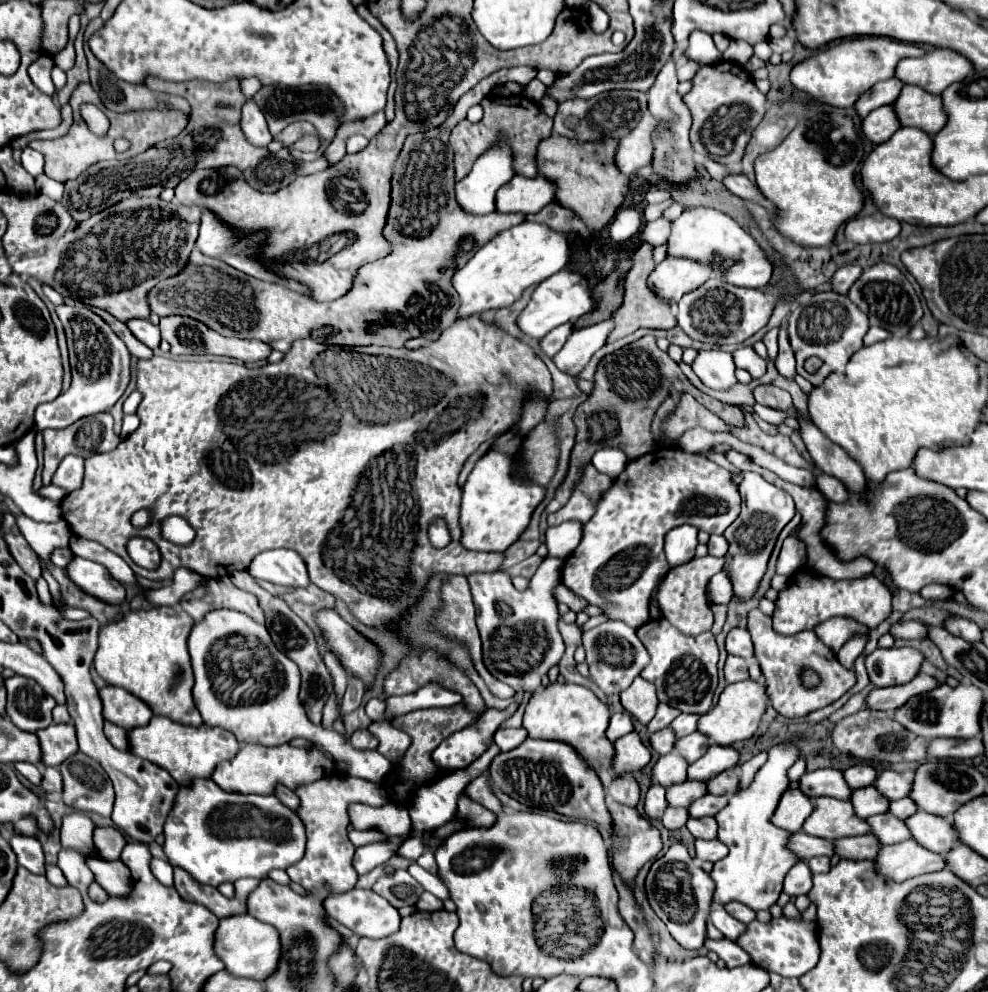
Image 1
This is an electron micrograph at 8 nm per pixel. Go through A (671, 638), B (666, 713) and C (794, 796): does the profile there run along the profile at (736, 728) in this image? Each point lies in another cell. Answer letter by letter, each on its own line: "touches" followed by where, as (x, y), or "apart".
A: touches (706, 711)
B: apart
C: apart

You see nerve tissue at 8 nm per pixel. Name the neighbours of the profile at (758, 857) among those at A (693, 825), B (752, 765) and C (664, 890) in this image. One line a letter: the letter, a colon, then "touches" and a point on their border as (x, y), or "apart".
A: touches (717, 826)
B: touches (755, 773)
C: touches (714, 886)

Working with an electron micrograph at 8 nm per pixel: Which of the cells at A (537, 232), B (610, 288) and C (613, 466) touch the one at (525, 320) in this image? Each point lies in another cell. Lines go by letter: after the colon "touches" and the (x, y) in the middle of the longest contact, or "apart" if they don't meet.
A: touches (550, 275)
B: touches (582, 315)
C: apart

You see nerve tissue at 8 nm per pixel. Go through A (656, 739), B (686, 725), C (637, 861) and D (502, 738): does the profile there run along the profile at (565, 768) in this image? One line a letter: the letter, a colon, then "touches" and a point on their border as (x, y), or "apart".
A: apart
B: apart
C: touches (609, 813)
D: touches (515, 747)

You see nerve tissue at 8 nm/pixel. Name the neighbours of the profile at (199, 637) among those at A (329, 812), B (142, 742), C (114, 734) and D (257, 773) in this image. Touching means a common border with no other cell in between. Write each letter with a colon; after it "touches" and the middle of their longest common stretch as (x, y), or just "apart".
A: touches (364, 779)
B: touches (223, 729)
C: apart
D: touches (264, 745)

